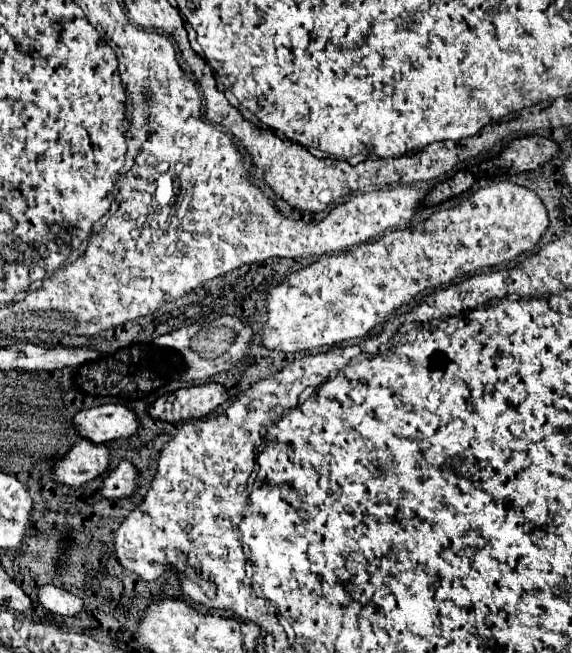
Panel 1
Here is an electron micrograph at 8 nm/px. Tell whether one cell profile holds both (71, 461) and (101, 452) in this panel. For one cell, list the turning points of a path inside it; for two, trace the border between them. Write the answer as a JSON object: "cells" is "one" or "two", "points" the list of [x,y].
{"cells":"one","points":[[85,458]]}

